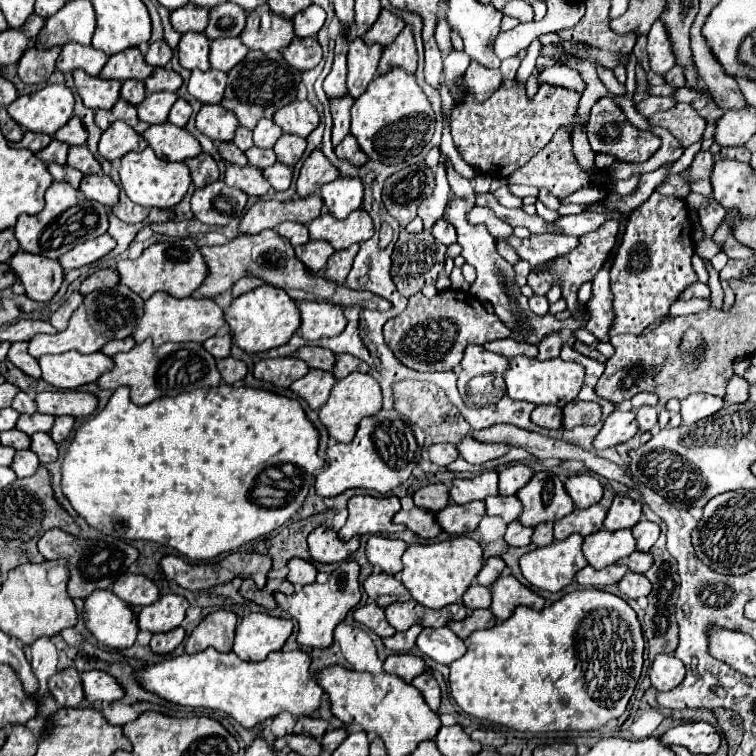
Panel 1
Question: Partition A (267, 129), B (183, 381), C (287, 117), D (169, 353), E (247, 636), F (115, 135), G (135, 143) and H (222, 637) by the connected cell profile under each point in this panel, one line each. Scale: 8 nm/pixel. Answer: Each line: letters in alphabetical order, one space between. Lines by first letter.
A
B D
C
E
F G
H

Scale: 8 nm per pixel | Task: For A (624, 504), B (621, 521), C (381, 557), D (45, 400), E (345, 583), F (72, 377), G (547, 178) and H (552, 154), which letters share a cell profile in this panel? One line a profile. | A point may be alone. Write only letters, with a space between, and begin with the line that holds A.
A B
C
D
E
F
G H

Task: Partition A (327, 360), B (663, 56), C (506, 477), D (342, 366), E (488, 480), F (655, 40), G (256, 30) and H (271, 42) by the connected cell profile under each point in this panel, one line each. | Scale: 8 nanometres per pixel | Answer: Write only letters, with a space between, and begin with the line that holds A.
A
B F
C
D
E
G H

